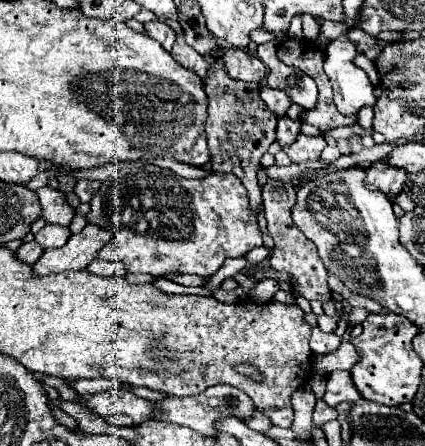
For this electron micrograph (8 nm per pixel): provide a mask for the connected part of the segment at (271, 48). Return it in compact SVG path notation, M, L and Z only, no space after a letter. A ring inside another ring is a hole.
M275 42L261 44L257 48L257 56L267 66L267 86L269 88L279 88L279 90L287 92L287 96L291 98L291 102L299 104L305 110L315 108L317 86L315 86L313 78L307 76L305 72L297 70L297 68L285 66L277 58L277 44Z

